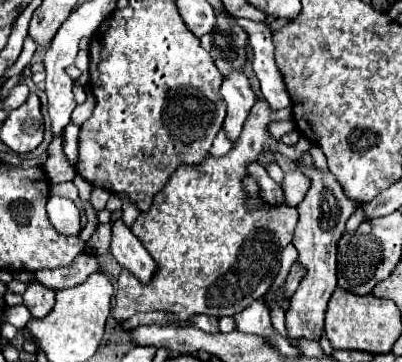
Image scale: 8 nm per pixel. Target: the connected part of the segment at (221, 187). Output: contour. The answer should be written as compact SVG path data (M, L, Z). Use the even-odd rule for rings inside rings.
M257 100L253 106L243 132L239 140L233 144L231 152L223 158L207 156L199 166L181 166L165 184L165 188L153 198L153 204L149 212L141 212L139 218L133 222L131 232L139 238L139 242L145 246L145 250L151 254L151 258L157 262L157 274L153 276L153 282L147 282L141 286L137 278L129 272L121 272L117 278L117 294L115 294L115 306L111 310L111 318L117 326L121 326L125 320L129 320L135 312L169 312L175 316L177 326L191 326L191 318L195 314L207 314L207 316L231 316L245 310L251 302L261 300L273 278L279 270L281 250L291 242L293 230L297 224L297 210L289 206L269 206L261 204L255 208L249 208L249 202L245 200L245 192L241 186L241 178L247 174L245 166L253 160L257 160L259 152L263 150L277 150L283 156L297 160L303 154L307 154L313 148L313 142L309 138L299 138L295 146L285 146L283 142L271 140L267 132L269 122L286 120L291 118L291 108L279 111L269 110L269 104L265 100Z

